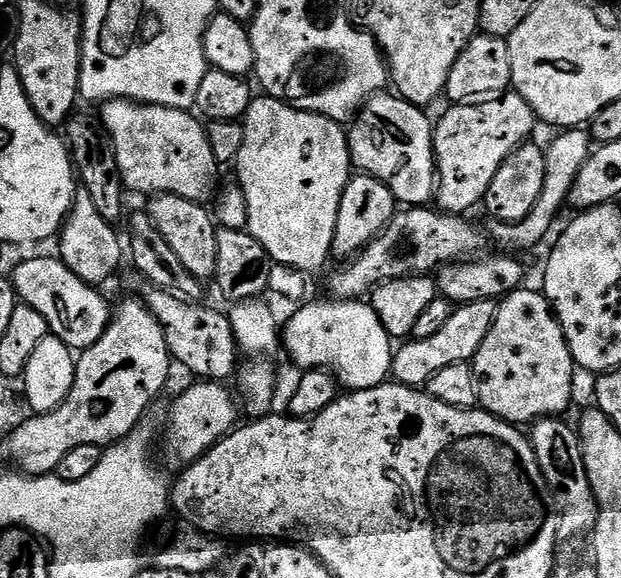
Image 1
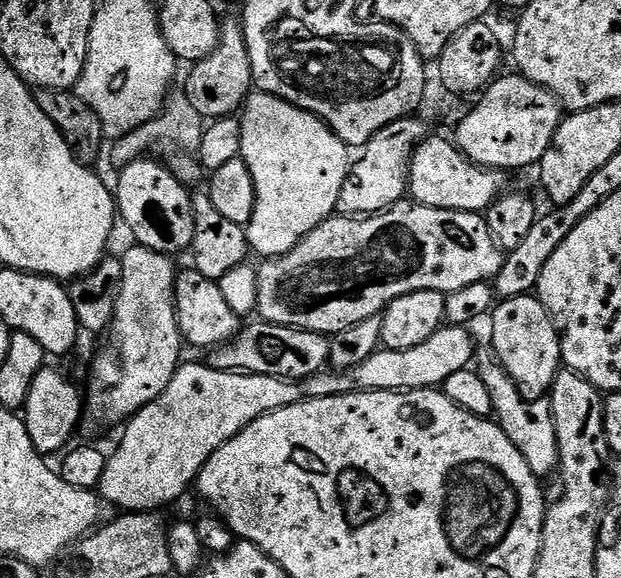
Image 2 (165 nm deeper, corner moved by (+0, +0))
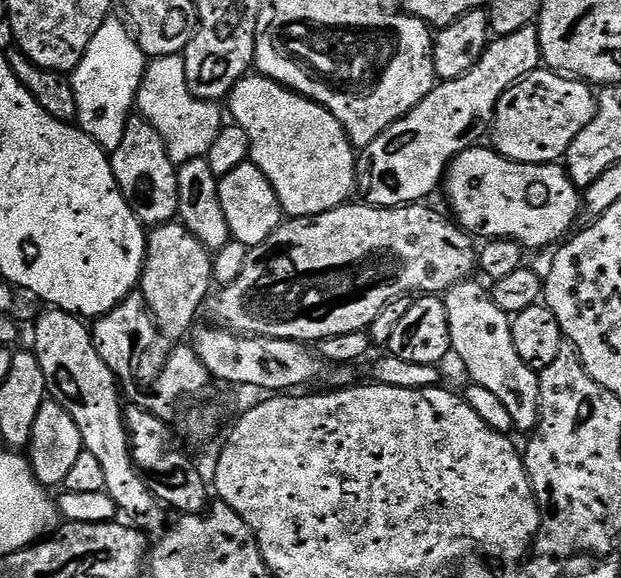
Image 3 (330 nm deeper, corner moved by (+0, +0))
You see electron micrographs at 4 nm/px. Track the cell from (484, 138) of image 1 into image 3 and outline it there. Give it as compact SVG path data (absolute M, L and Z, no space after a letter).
M537 70L512 85L496 104L490 140L501 156L523 164L555 164L563 161L574 138L585 130L596 112L597 93L585 81L562 72Z

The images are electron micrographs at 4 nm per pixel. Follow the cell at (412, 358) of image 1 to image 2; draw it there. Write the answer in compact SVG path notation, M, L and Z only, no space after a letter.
M458 324L441 326L437 332L430 334L430 338L426 338L426 342L422 342L422 346L410 346L410 350L381 347L358 366L347 370L325 370L297 381L248 372L219 372L204 362L181 363L174 378L170 378L170 386L166 386L166 390L162 390L162 394L154 398L154 402L139 408L136 415L123 425L124 433L120 436L120 445L117 446L116 453L108 456L108 465L98 489L99 495L107 503L109 500L116 508L124 507L120 509L125 513L155 513L156 508L164 508L167 504L174 503L191 484L193 487L205 462L226 442L230 442L230 438L237 436L250 422L274 410L282 410L299 400L345 396L347 392L413 392L419 388L439 389L446 382L446 378L450 378L450 374L458 374L458 370L473 363L477 355L476 344L468 332L471 331L467 327Z

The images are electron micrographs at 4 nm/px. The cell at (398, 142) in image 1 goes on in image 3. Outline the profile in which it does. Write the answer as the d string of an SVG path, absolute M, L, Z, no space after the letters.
M484 147L468 148L454 157L452 163L448 165L446 179L442 184L443 191L448 191L448 204L453 212L451 215L458 221L460 227L476 238L484 236L480 238L517 240L528 250L548 247L551 249L559 245L577 227L582 207L581 189L577 188L575 182L568 176L567 169L559 163L514 162L510 158L501 156L495 147Z

